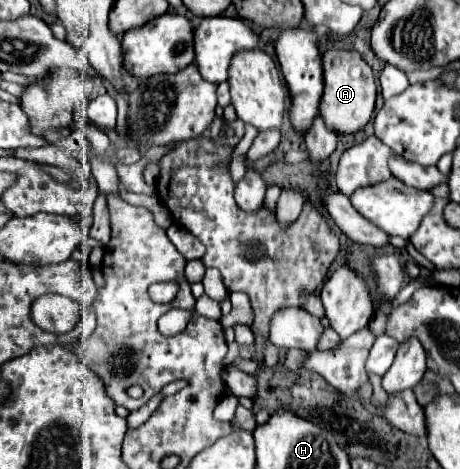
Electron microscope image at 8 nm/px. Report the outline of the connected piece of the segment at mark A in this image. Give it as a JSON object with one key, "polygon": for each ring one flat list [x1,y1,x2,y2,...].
{"polygon":[[326,50,324,64,324,94,320,100,320,112,326,116,326,126,338,134,354,134,366,126,374,112,376,80,372,68,356,50]]}

